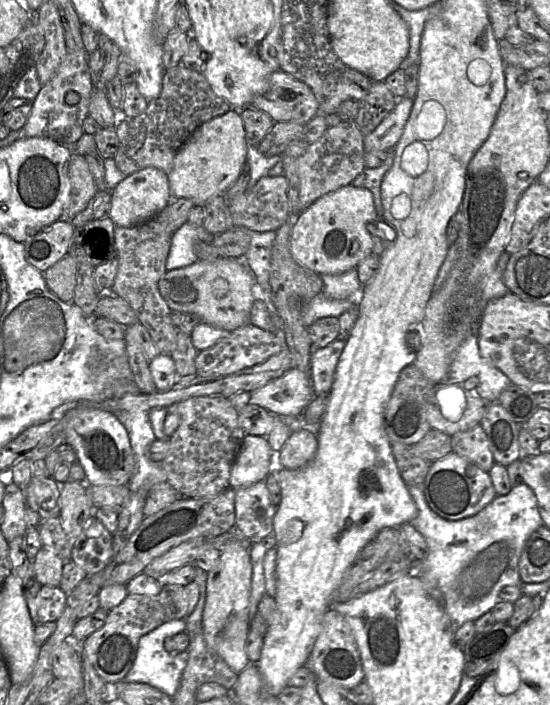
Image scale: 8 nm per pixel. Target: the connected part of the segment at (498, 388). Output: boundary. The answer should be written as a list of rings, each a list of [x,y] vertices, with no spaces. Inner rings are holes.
[[[476,335],[468,336],[456,349],[450,363],[447,381],[445,384],[439,385],[461,384],[464,386],[472,377],[478,379],[478,384],[474,390],[486,403],[498,402],[500,393],[512,383],[504,373],[481,356],[478,346],[478,337]]]

